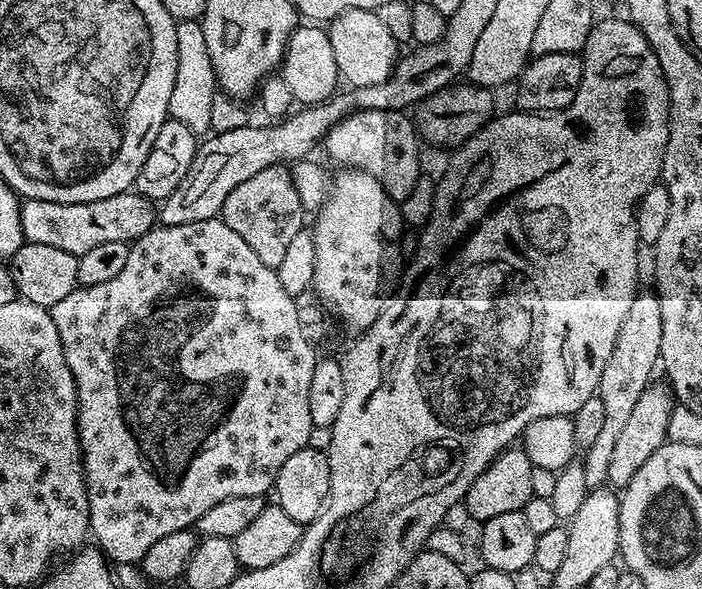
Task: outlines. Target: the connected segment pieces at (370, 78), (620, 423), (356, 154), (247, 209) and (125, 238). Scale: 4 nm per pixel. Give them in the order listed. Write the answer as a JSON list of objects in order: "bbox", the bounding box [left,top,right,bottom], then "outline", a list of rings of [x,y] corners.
[{"bbox":[326,10,398,86],"outline":[[[346,10],[330,21],[326,28],[330,50],[334,50],[334,62],[338,62],[340,79],[345,85],[372,86],[392,75],[398,59],[398,42],[382,26],[375,10]]]},{"bbox":[582,291,662,490],"outline":[[[637,291],[634,302],[630,302],[630,310],[626,313],[626,322],[622,322],[622,330],[618,330],[618,338],[614,342],[614,350],[610,350],[610,358],[606,362],[606,370],[602,370],[602,378],[598,395],[602,398],[602,406],[606,406],[606,422],[602,426],[598,438],[590,442],[583,453],[584,472],[582,478],[589,490],[603,488],[608,484],[610,457],[618,437],[622,434],[629,415],[634,411],[642,390],[653,383],[652,371],[657,371],[662,350],[662,310],[658,306],[655,291]]]},{"bbox":[322,110,422,202],"outline":[[[360,110],[350,113],[324,135],[322,148],[332,160],[344,168],[357,168],[374,178],[397,202],[414,190],[414,182],[422,175],[418,133],[411,119],[404,112],[391,110]]]},{"bbox":[222,163,306,268],"outline":[[[283,163],[272,164],[266,170],[254,174],[254,178],[249,178],[247,182],[242,182],[242,186],[234,186],[230,190],[230,198],[226,198],[222,219],[230,230],[234,230],[254,254],[258,254],[258,259],[271,268],[282,266],[282,258],[286,255],[286,250],[290,242],[294,239],[294,234],[302,231],[306,224],[306,209],[300,203],[298,194],[289,169]]]},{"bbox":[20,190,158,256],"outline":[[[134,190],[102,198],[98,202],[50,202],[25,199],[20,206],[22,234],[27,242],[43,242],[66,250],[66,254],[81,256],[102,242],[131,242],[146,234],[157,223],[158,212],[153,201]]]}]

